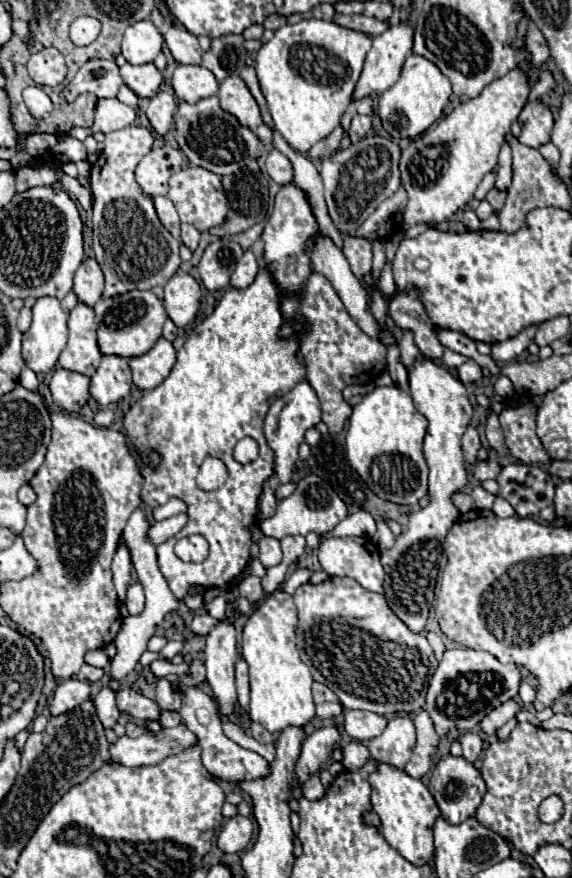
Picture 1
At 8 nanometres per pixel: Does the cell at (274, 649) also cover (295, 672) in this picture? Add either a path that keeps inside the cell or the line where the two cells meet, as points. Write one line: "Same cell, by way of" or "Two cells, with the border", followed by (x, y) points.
Same cell, by way of (281, 668)

